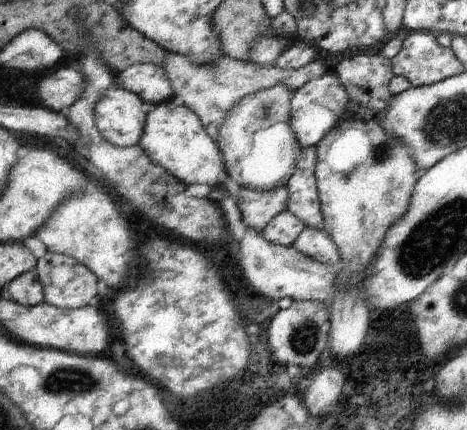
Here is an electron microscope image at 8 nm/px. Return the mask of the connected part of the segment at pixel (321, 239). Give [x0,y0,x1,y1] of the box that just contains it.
[293,225,341,266]

